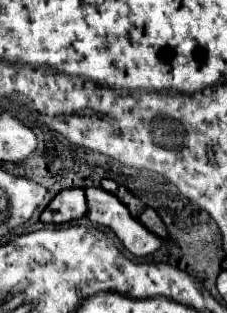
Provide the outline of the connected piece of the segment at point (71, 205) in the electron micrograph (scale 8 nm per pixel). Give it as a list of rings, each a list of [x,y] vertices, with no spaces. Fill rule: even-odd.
[[[63,189],[55,195],[55,199],[41,213],[41,221],[45,224],[61,225],[83,217],[87,211],[87,201],[83,189]]]

